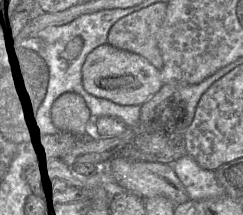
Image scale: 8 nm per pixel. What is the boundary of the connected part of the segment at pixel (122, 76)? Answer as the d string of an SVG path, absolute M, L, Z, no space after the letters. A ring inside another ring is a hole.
M108 43L95 48L82 66L82 85L91 95L124 106L142 106L164 85L159 70L143 56Z

